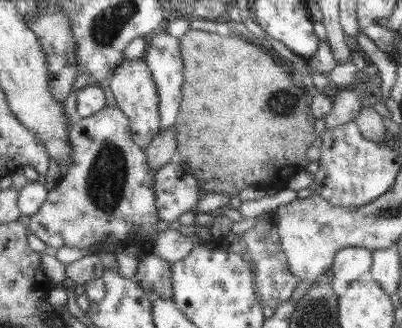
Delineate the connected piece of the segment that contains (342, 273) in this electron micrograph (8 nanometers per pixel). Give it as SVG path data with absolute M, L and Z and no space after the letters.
M346 247L335 252L330 265L333 294L341 296L350 282L368 276L371 251L362 247Z

